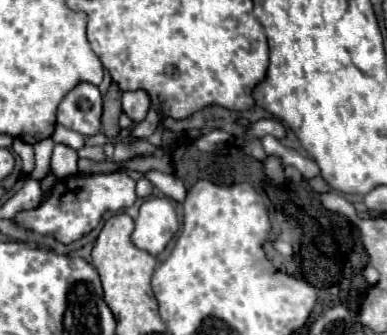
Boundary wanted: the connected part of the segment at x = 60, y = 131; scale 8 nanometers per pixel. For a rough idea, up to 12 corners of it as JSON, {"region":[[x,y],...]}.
{"region":[[55,126],[51,138],[73,150],[83,148],[85,138],[79,132]]}

